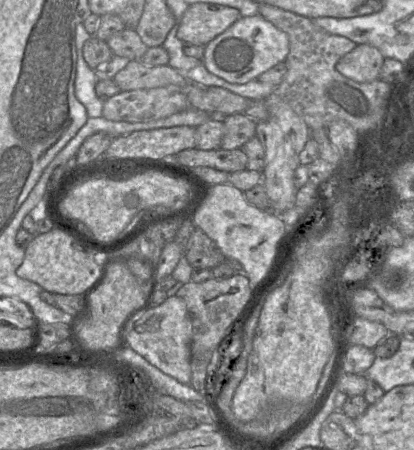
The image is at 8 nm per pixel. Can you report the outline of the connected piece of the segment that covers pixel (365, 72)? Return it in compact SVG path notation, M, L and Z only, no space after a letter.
M359 44L339 60L336 68L343 76L355 82L368 83L379 78L384 59L378 48Z

